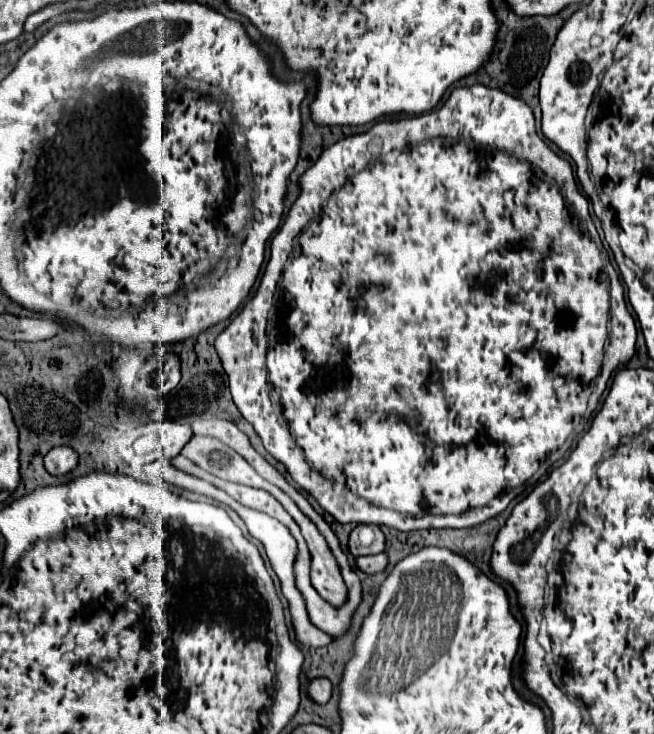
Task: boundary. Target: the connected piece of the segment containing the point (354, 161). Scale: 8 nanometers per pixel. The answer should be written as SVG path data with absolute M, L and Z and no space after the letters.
M483 84L455 88L439 110L399 122L385 120L375 124L369 132L343 138L329 146L299 178L299 196L291 204L285 224L271 240L271 258L253 300L249 300L239 316L235 316L233 322L215 338L215 350L229 376L233 402L241 416L253 424L265 450L283 462L291 478L315 496L315 500L341 524L379 524L409 532L432 528L471 528L494 518L513 500L505 492L525 484L541 468L545 458L563 446L567 436L581 422L591 394L589 384L591 380L597 382L595 376L599 374L601 364L605 364L607 382L611 372L627 364L635 353L637 330L623 298L623 286L611 262L605 262L605 278L609 278L609 284L605 278L599 278L599 250L605 248L603 244L595 246L589 234L593 240L599 238L589 216L589 202L583 194L579 194L571 164L537 136L531 108L523 100L501 90L487 88Z

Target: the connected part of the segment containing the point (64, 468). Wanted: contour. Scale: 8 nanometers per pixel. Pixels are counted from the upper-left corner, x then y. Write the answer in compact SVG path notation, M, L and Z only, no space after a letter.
M55 446L53 450L49 450L49 454L45 454L45 468L55 474L67 474L71 468L77 466L79 454L71 448L71 446Z

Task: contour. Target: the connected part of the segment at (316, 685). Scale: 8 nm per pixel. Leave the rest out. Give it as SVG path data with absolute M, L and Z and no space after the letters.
M317 678L309 684L309 696L319 702L319 704L327 704L331 698L331 682L327 678Z

